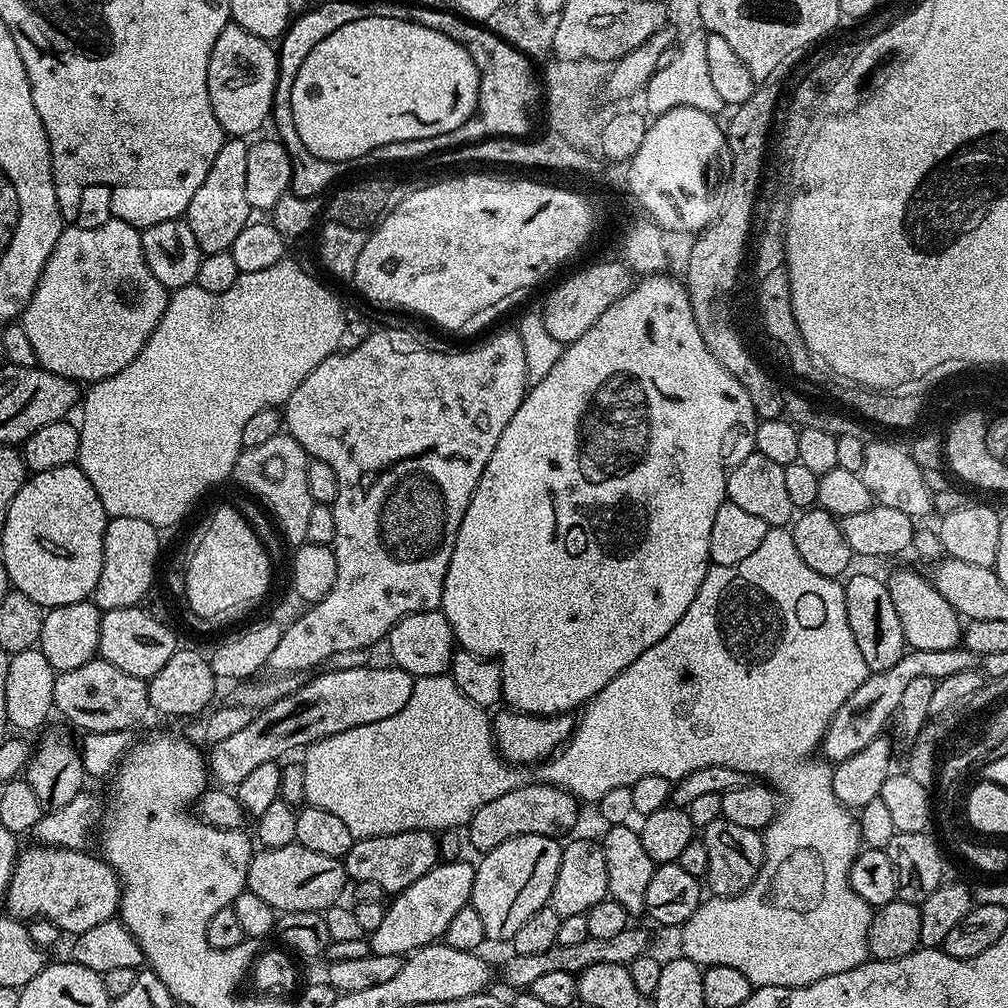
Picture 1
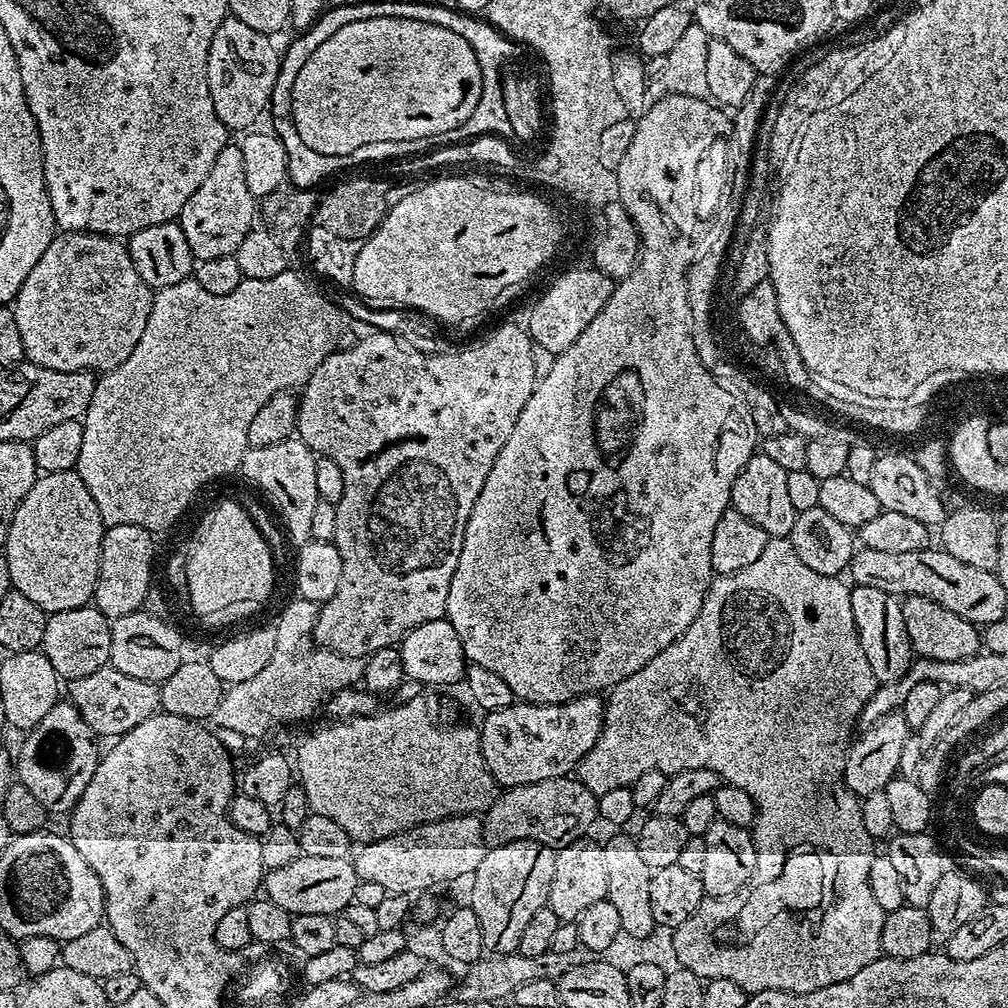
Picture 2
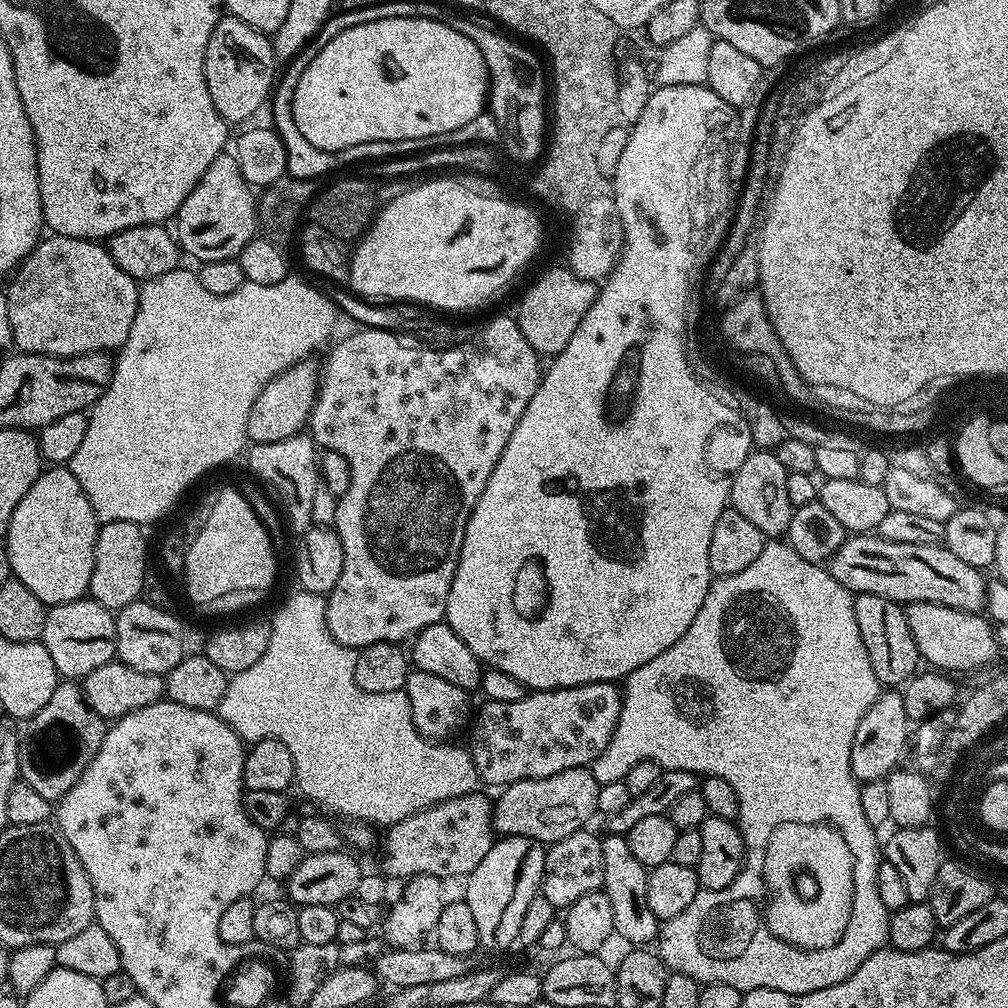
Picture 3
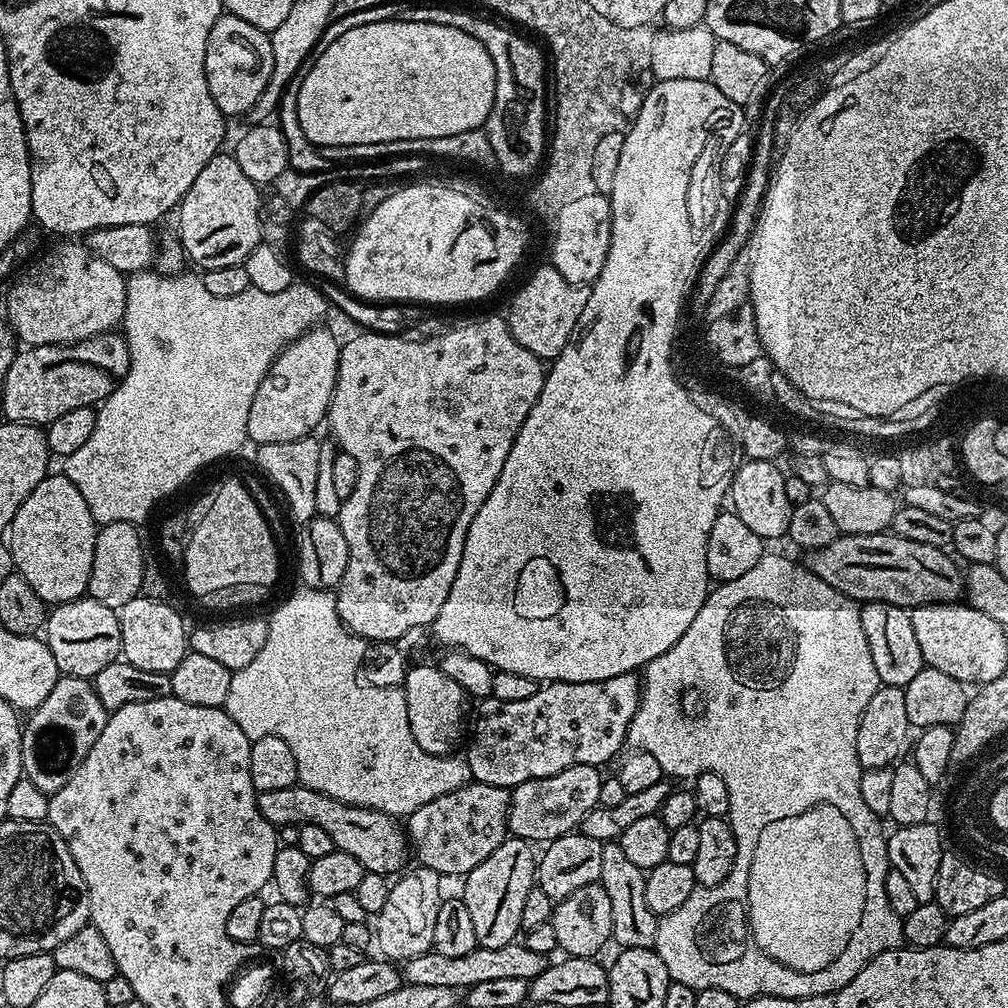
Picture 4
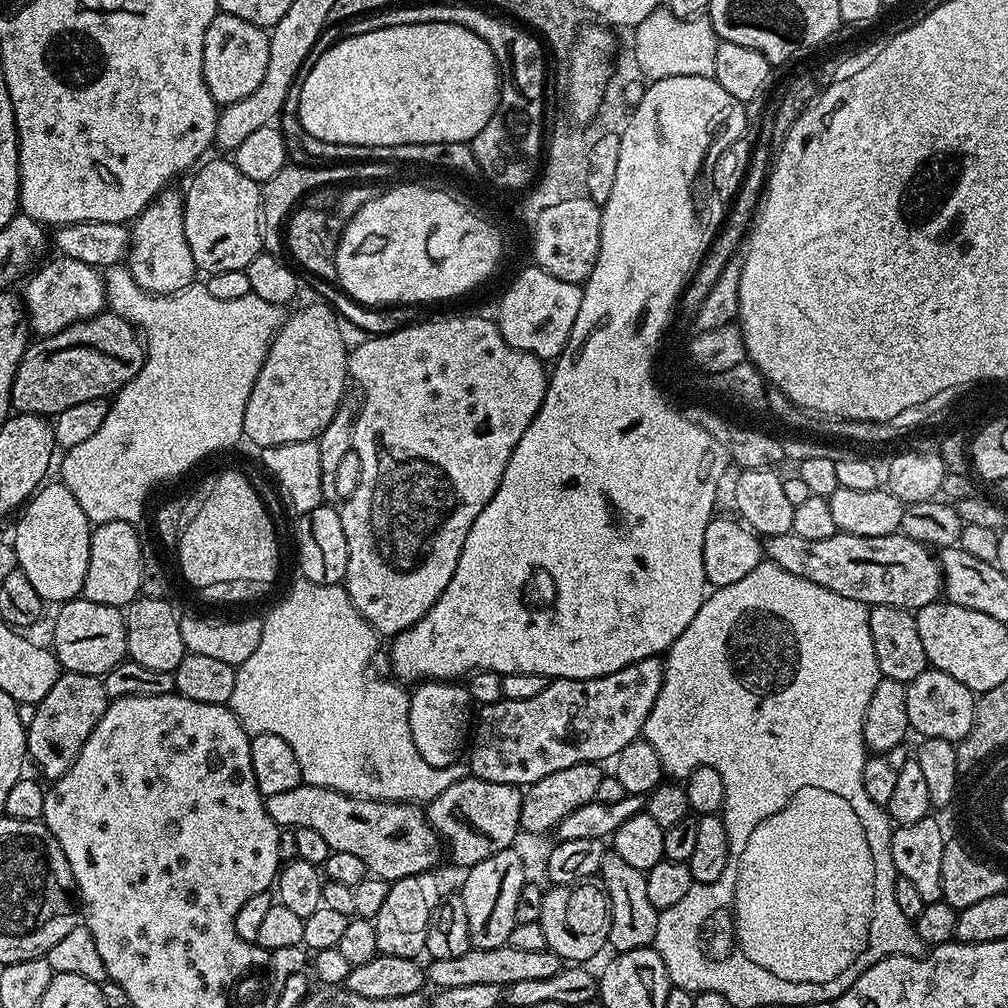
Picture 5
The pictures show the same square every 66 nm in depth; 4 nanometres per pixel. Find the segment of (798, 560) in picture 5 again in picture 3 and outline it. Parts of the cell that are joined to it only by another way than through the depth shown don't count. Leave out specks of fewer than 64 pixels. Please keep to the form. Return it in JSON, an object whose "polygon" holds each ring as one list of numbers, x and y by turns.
{"polygon":[[852,534,826,564,828,572,853,594,878,594,901,606,930,602,963,612,980,612,988,599,988,580,979,568,962,562,943,543,918,546,890,542,878,534]]}

